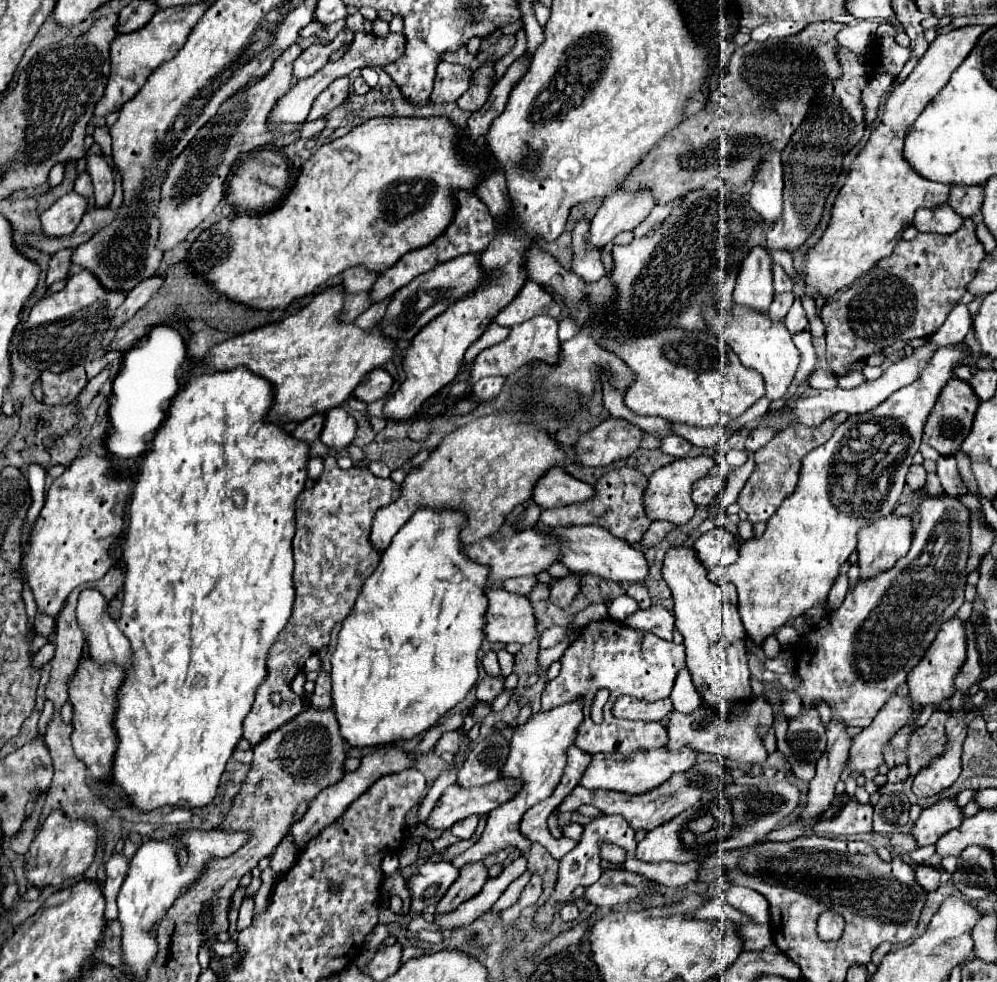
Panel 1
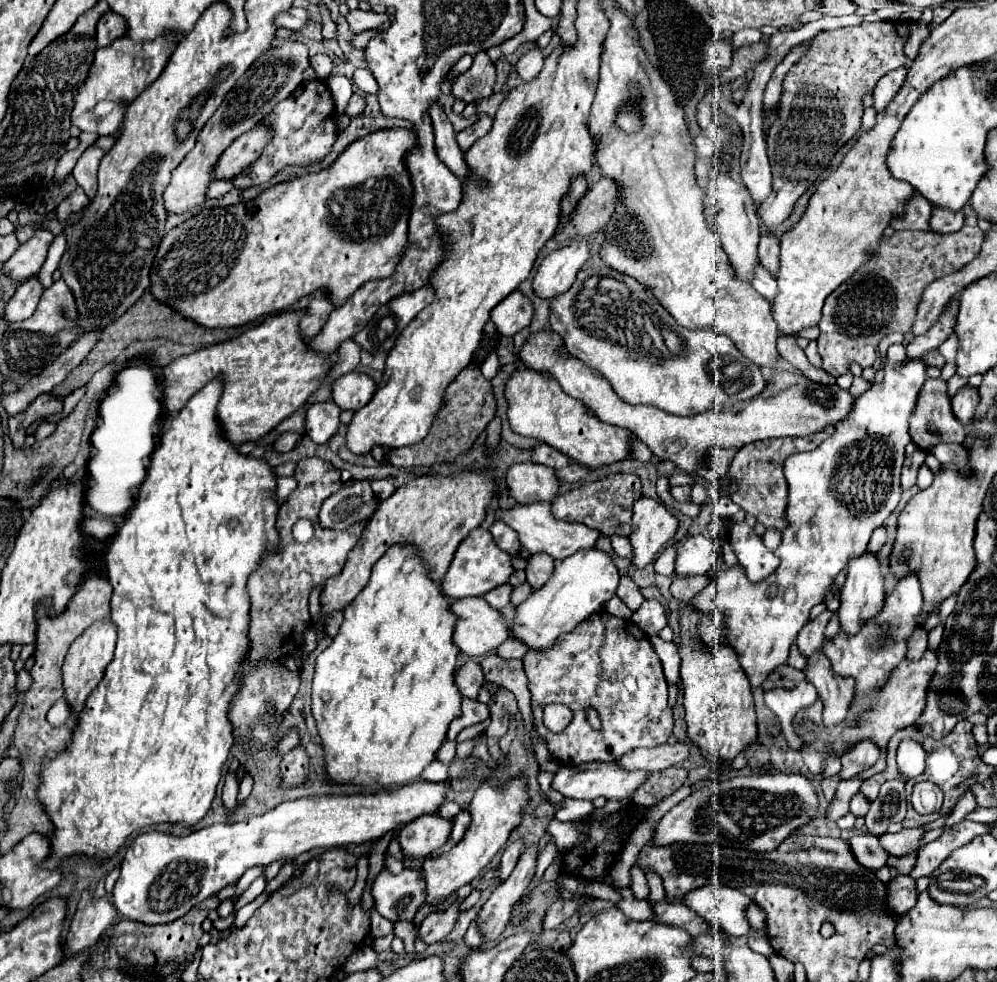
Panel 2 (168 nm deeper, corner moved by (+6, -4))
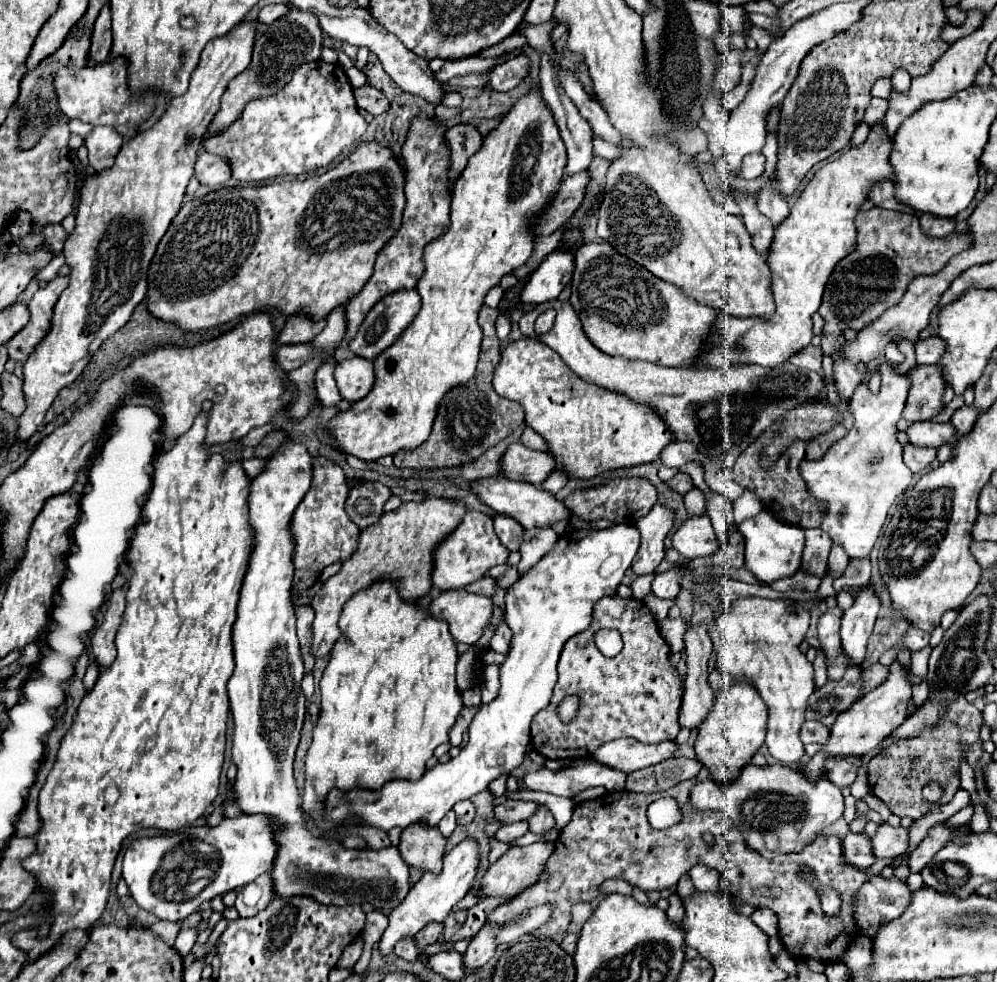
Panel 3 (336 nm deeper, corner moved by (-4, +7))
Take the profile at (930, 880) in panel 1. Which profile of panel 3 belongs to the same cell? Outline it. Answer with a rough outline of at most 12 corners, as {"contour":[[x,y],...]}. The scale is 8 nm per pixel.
{"contour":[[874,876],[856,896],[860,934],[898,918],[912,890],[896,876]]}

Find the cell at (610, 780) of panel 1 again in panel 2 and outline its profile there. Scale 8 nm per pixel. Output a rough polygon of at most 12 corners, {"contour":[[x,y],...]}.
{"contour":[[616,763],[560,767],[552,789],[564,797],[622,801],[626,811],[648,773]]}

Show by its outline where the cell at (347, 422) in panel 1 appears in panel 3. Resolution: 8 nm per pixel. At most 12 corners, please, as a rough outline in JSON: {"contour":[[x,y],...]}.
{"contour":[[336,362],[320,366],[316,372],[316,392],[324,408],[342,400],[336,388]]}

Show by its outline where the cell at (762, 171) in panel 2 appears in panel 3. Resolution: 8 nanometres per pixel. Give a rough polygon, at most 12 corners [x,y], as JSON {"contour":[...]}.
{"contour":[[754,152],[744,158],[740,176],[760,178],[764,172],[764,154]]}

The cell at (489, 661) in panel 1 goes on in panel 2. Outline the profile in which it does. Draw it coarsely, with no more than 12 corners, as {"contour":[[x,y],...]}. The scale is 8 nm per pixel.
{"contour":[[476,661],[456,673],[456,687],[466,699],[476,699],[484,673]]}

